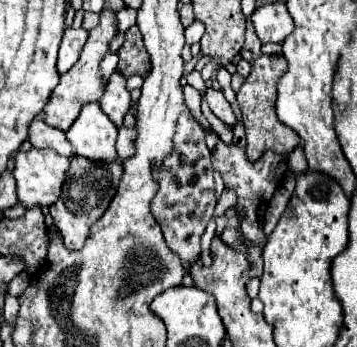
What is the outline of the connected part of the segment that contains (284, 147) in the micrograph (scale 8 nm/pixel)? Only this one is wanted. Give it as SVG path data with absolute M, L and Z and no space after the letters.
M261 55L253 61L251 75L245 79L241 89L237 91L237 105L243 113L243 125L247 133L247 145L245 153L249 161L259 161L261 155L271 149L281 155L289 155L299 145L299 135L285 127L275 113L275 101L277 101L277 81L287 71L287 61L283 55Z

